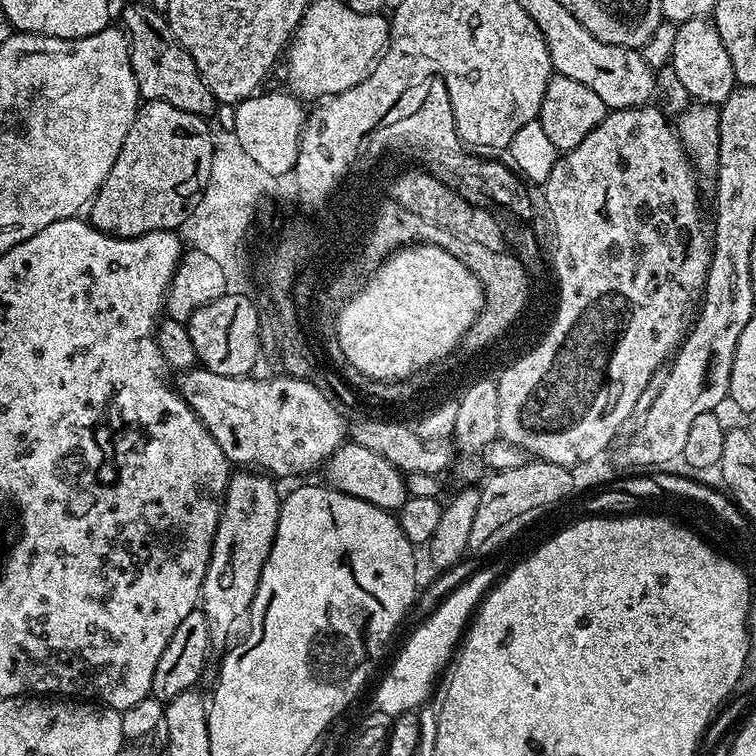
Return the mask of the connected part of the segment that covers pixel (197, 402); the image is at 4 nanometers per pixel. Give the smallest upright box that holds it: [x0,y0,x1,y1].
[178,366,350,478]

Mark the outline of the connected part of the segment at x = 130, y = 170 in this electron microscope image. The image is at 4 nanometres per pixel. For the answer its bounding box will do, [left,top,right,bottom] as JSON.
[90,100,214,238]

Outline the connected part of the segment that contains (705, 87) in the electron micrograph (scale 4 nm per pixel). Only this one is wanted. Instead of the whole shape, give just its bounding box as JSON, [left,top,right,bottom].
[670,16,738,104]

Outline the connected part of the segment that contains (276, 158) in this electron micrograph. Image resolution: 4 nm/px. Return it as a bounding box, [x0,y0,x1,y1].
[232,92,306,178]

